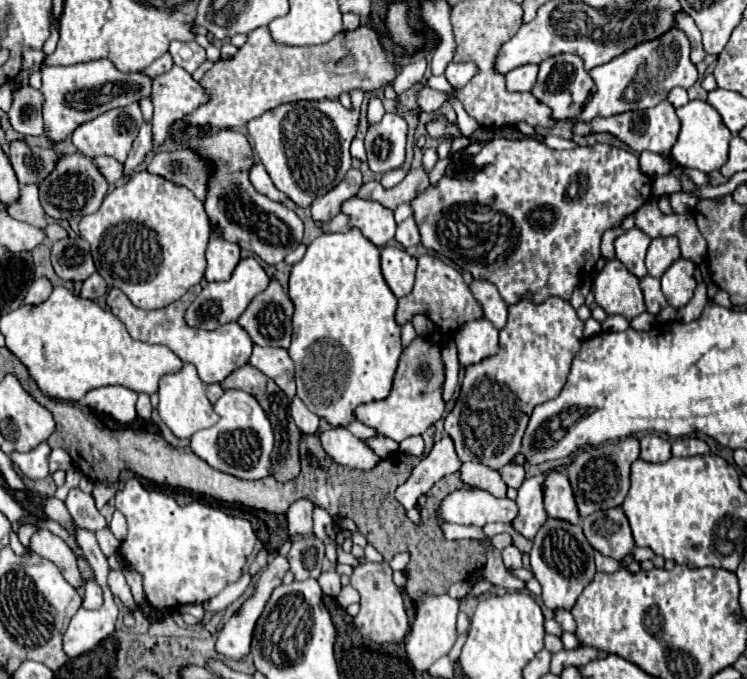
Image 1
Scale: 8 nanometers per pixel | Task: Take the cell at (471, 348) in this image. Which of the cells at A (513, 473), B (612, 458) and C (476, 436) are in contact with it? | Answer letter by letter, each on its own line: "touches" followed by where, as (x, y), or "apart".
A: apart
B: apart
C: touches (490, 355)

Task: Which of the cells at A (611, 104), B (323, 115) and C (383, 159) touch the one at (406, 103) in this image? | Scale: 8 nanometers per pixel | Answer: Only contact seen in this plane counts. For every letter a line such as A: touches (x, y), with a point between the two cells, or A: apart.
A: apart
B: apart
C: touches (406, 136)

